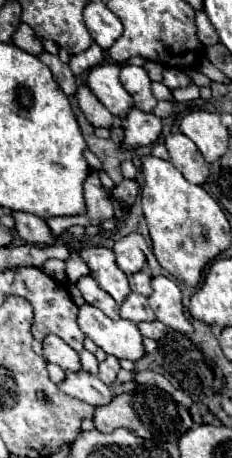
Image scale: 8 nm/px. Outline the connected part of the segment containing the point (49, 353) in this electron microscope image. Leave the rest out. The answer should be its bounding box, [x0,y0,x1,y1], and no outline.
[42,334,80,372]

